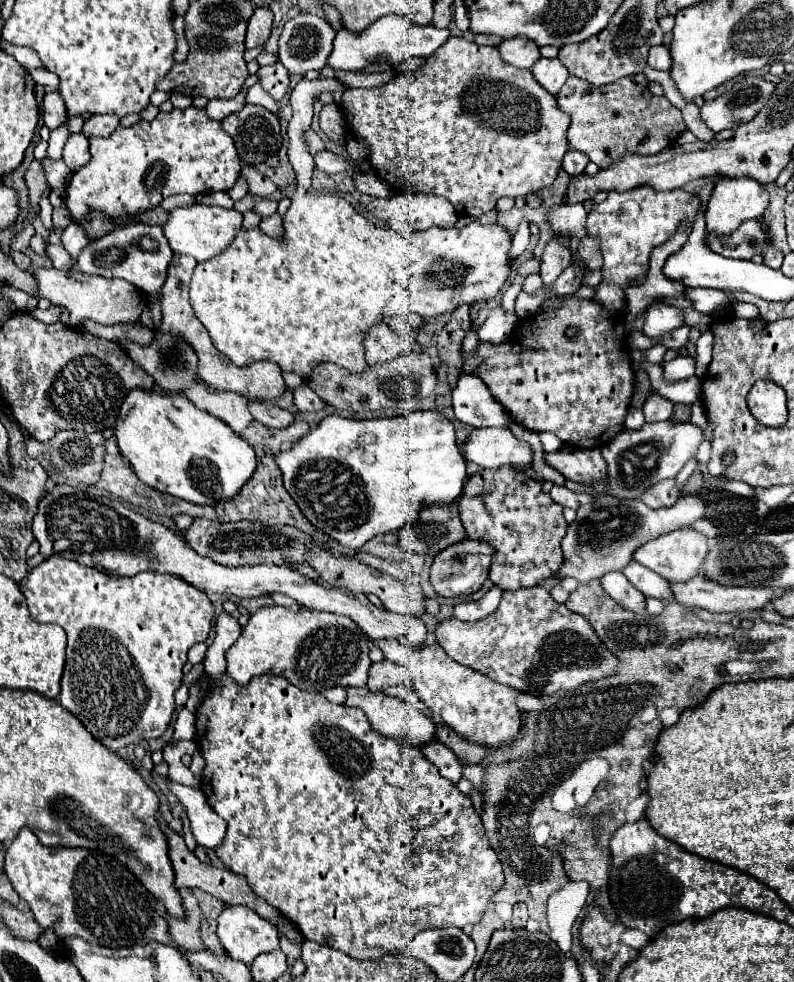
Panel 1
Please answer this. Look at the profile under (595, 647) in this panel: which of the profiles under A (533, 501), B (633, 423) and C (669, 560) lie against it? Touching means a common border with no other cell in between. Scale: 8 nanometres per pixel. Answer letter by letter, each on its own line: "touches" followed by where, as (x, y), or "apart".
A: touches (521, 588)
B: apart
C: apart

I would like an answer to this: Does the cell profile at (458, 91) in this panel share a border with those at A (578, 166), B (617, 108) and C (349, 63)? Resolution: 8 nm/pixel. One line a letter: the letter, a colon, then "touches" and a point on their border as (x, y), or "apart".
A: touches (563, 158)
B: touches (568, 116)
C: touches (437, 48)

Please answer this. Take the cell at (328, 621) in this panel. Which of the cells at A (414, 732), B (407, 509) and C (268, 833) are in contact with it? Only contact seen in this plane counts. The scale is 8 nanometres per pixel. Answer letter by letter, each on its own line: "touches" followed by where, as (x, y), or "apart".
A: touches (355, 686)
B: apart
C: touches (273, 675)

